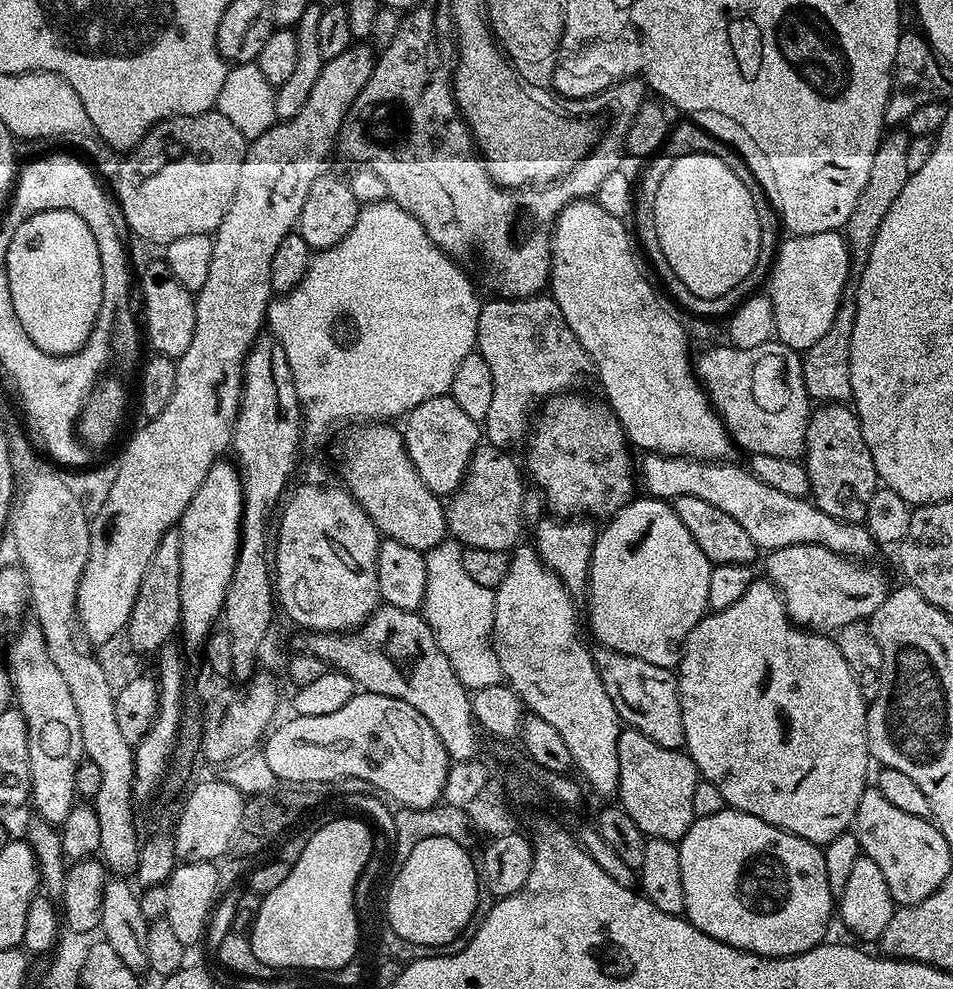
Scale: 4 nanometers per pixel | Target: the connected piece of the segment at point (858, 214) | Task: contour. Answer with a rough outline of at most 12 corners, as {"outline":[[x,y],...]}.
{"outline":[[907,131],[874,150],[870,178],[844,223],[850,264],[866,266],[874,234],[910,175]]}

